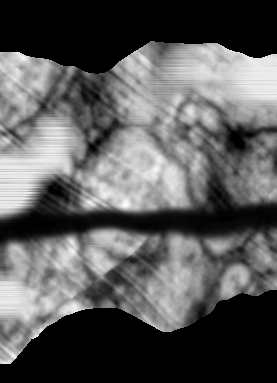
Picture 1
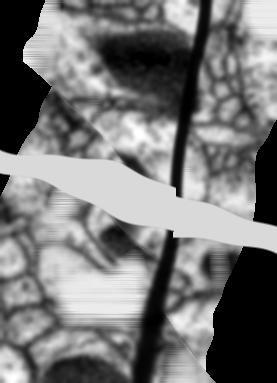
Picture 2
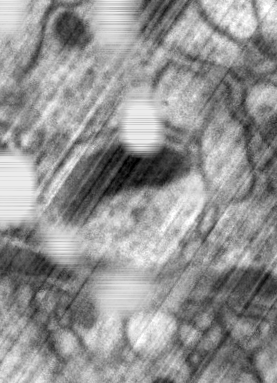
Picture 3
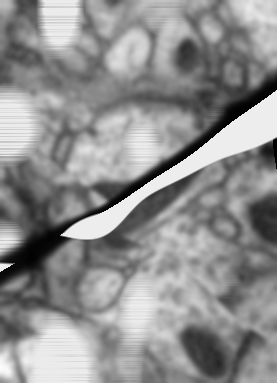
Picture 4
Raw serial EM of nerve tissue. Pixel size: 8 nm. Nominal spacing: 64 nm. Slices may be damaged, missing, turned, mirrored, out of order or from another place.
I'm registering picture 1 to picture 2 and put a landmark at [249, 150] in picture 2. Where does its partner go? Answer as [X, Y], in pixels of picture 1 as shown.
[84, 88]

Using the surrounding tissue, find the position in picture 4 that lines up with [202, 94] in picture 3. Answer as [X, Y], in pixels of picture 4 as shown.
[74, 289]

